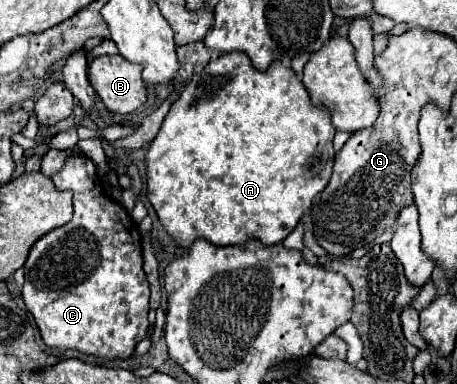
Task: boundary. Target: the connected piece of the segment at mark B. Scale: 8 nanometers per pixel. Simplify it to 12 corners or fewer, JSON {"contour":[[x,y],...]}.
{"contour":[[98,56],[88,78],[110,112],[146,102],[140,66]]}

